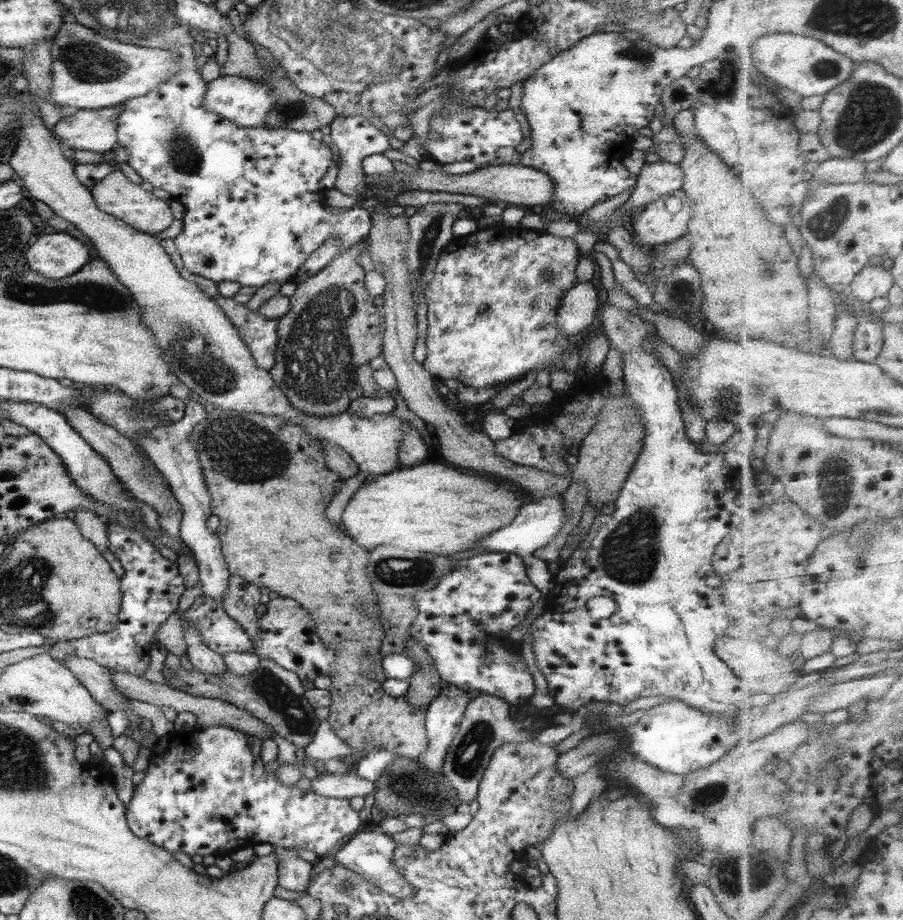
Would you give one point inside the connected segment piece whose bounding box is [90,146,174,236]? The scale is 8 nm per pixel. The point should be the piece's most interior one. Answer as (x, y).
(116, 195)

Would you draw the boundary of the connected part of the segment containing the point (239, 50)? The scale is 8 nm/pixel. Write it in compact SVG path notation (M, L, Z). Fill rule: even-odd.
M232 31L226 36L228 42L228 54L226 63L220 69L222 76L240 76L254 80L254 77L266 77L268 72L260 66L260 60L256 55L254 46L246 39L236 35Z

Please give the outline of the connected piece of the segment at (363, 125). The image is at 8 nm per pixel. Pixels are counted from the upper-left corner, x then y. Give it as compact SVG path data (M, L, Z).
M362 115L337 116L329 124L331 128L330 137L332 143L339 149L339 172L336 178L335 186L333 187L338 194L348 196L356 196L359 201L365 200L368 194L368 187L366 188L366 176L363 172L362 162L366 156L372 154L383 154L387 150L391 150L392 146L389 144L388 138L370 123L368 117Z

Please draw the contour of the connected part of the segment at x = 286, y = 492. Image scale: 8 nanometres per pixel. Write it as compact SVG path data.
M212 404L204 407L207 417L194 425L188 440L198 452L204 484L211 496L212 514L220 518L216 532L230 574L245 578L263 591L272 590L278 592L280 597L294 599L310 612L317 636L335 651L335 664L329 674L331 703L328 705L327 721L342 741L348 743L360 757L378 750L388 750L400 757L417 759L427 752L427 709L414 708L405 700L405 696L389 696L382 690L382 683L362 676L361 658L381 662L380 649L386 641L385 629L379 620L379 596L364 574L370 550L358 546L350 535L342 532L343 528L336 528L330 518L324 516L340 477L326 466L320 442L310 437L310 433L306 433L300 425L284 422L283 418L254 412L240 414Z

